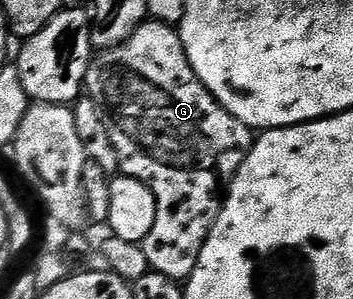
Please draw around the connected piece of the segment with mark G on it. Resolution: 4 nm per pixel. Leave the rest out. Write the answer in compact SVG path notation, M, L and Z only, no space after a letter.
M145 20L130 39L113 49L97 52L84 83L87 96L93 97L108 115L110 139L114 139L114 147L118 147L120 173L146 183L156 200L154 227L150 227L150 235L142 242L149 270L187 282L218 219L232 176L252 149L253 130L216 102L211 91L198 79L194 67L190 67L179 32L159 20Z

